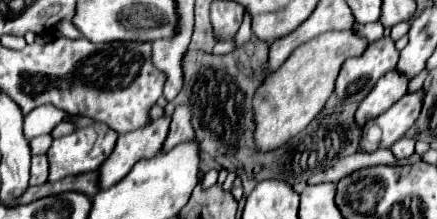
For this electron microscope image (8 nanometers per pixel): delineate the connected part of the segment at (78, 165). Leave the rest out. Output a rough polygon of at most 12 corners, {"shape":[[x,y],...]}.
{"shape":[[95,122],[53,140],[49,182],[97,170],[119,134]]}

